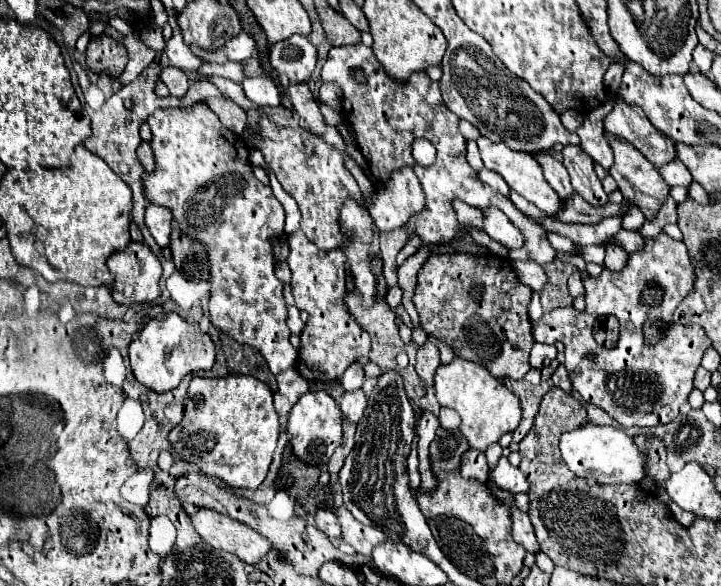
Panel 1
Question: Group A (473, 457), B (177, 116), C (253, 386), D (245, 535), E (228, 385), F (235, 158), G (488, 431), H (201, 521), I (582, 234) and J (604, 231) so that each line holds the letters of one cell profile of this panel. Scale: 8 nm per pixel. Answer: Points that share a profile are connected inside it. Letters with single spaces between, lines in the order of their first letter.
A
B F
C E
D H
G
I J

